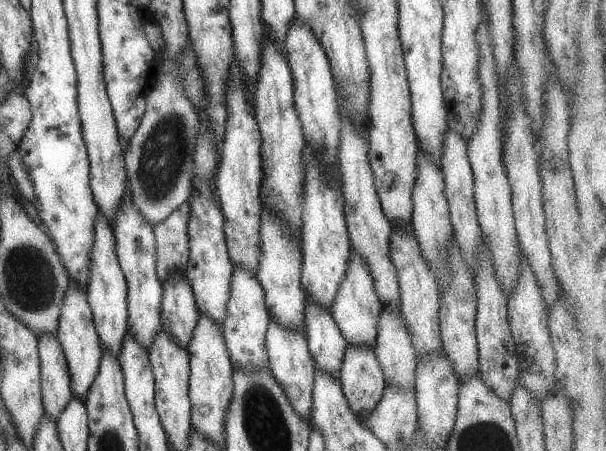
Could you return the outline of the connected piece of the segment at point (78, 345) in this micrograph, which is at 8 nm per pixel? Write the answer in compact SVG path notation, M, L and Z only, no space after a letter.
M69 277L66 290L62 294L60 316L58 317L55 336L62 347L67 362L71 380L71 394L83 400L90 382L94 380L94 376L98 372L98 362L100 361L100 350L102 347L99 345L98 334L96 334L93 324L92 312L86 301L85 287L78 285Z

